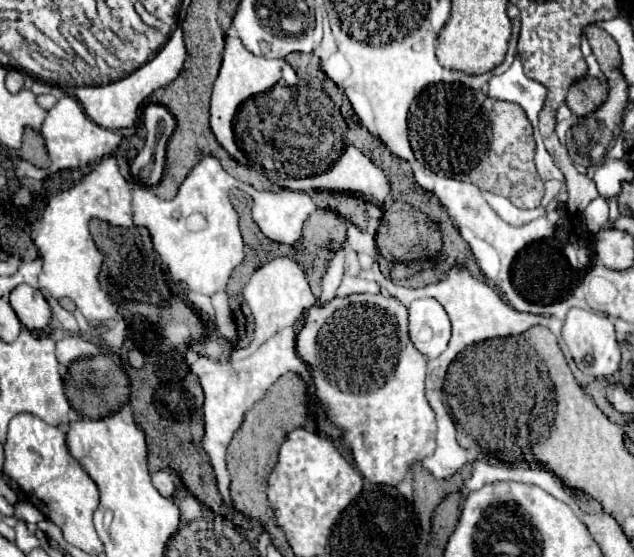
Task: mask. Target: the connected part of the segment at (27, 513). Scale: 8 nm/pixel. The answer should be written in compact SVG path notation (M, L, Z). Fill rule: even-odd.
M20 502L20 504L16 504L16 518L20 518L20 520L24 520L26 524L36 524L36 522L40 522L44 516L42 516L42 512L38 510L38 508L34 508L30 502Z

